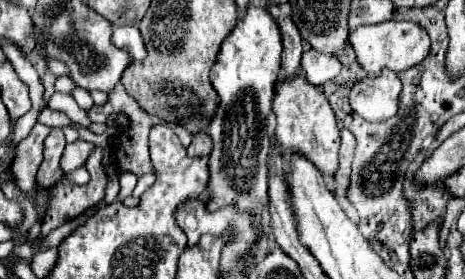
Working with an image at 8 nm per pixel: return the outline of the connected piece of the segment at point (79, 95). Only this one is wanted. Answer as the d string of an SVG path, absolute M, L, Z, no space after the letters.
M76 89L76 91L72 91L72 95L74 95L76 103L78 103L84 111L90 111L90 109L94 107L94 101L92 101L92 97L90 97L90 93L88 93L86 89Z

